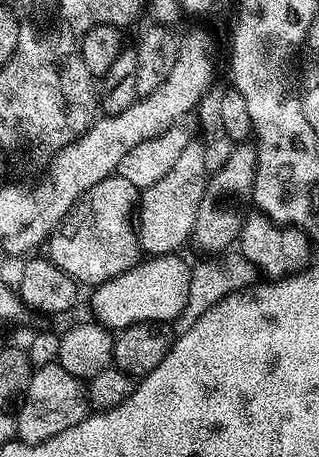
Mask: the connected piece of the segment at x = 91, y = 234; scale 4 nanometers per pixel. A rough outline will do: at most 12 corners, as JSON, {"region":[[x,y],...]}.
{"region":[[94,183],[48,234],[46,256],[97,287],[141,260],[138,191]]}

